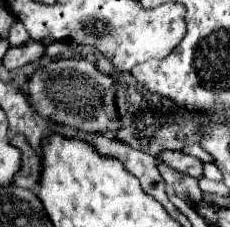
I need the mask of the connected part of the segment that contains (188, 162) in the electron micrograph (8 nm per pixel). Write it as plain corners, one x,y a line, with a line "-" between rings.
163,151
161,155
157,155
159,161
165,161
167,165
171,165
173,169
181,171
181,173
187,173
195,179
203,177
203,163
191,155
185,155
181,151

